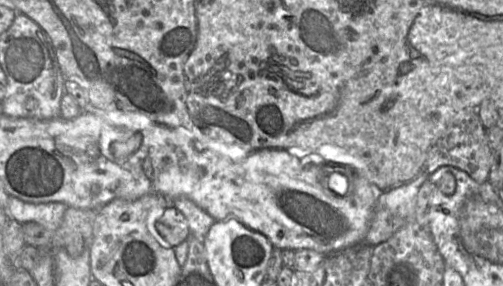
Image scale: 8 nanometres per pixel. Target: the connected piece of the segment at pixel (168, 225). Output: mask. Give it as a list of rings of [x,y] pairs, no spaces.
[[[173,206],[167,207],[156,222],[154,238],[164,247],[175,247],[190,235],[184,215]]]

